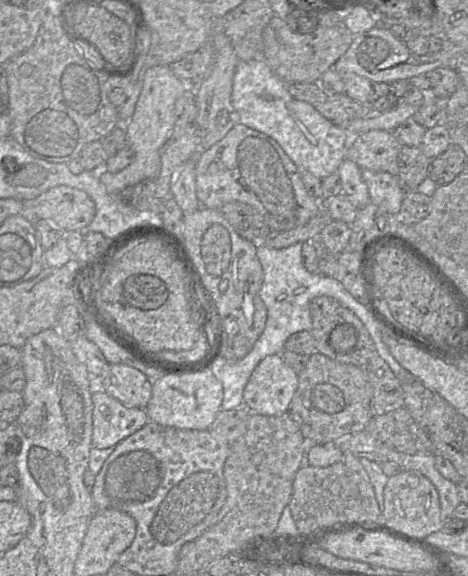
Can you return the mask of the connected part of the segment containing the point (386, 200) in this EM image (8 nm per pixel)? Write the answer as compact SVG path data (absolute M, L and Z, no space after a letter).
M361 170L361 176L367 185L370 202L389 216L397 215L401 210L404 192L395 176L370 170Z

